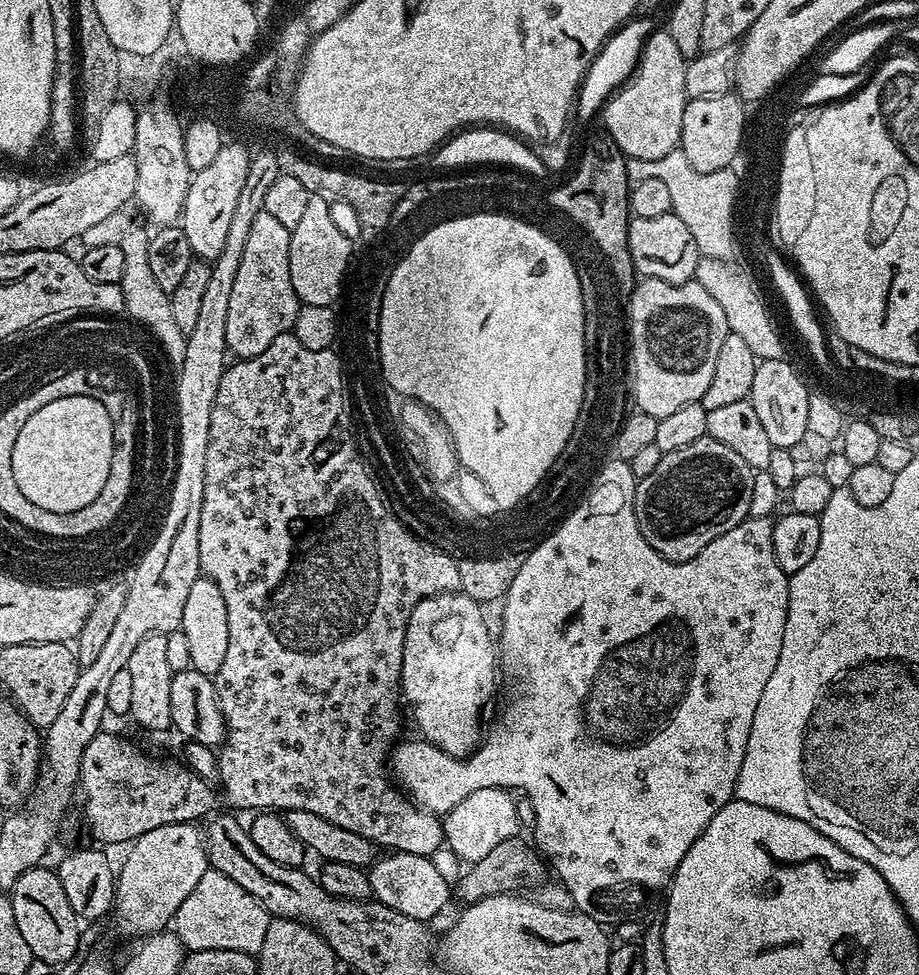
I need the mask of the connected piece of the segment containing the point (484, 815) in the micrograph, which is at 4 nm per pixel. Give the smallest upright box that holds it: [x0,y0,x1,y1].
[443,788,522,864]

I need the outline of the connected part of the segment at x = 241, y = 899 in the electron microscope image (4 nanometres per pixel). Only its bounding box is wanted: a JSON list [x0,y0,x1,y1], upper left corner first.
[174,867,270,956]

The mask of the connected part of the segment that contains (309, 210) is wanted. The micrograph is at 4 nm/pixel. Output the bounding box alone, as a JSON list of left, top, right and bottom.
[290,194,348,305]

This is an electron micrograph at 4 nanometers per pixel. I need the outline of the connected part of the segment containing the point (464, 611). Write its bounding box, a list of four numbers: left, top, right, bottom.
[401,591,498,759]

